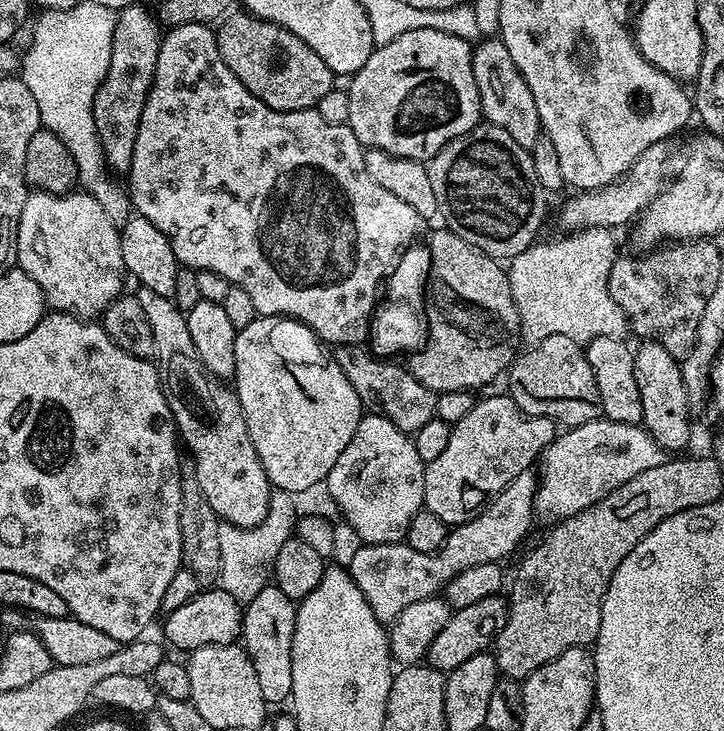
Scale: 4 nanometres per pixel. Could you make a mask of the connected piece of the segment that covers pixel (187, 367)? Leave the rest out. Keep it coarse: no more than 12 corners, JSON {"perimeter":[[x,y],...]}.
{"perimeter":[[137,287],[160,385],[225,524],[273,486],[240,399],[202,366],[172,297]]}

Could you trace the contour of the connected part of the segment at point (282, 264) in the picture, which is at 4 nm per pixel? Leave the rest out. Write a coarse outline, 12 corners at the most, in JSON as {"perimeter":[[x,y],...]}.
{"perimeter":[[209,25],[163,33],[126,195],[177,264],[363,345],[425,235]]}

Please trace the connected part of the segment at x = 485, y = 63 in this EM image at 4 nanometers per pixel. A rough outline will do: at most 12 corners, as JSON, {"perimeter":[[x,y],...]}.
{"perimeter":[[499,38],[472,65],[483,119],[531,150],[542,133],[526,78]]}

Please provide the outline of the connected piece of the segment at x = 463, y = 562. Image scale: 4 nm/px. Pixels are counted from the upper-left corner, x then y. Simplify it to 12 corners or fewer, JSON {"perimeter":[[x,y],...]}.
{"perimeter":[[518,474],[436,552],[364,544],[346,564],[391,622],[528,536],[535,475]]}

